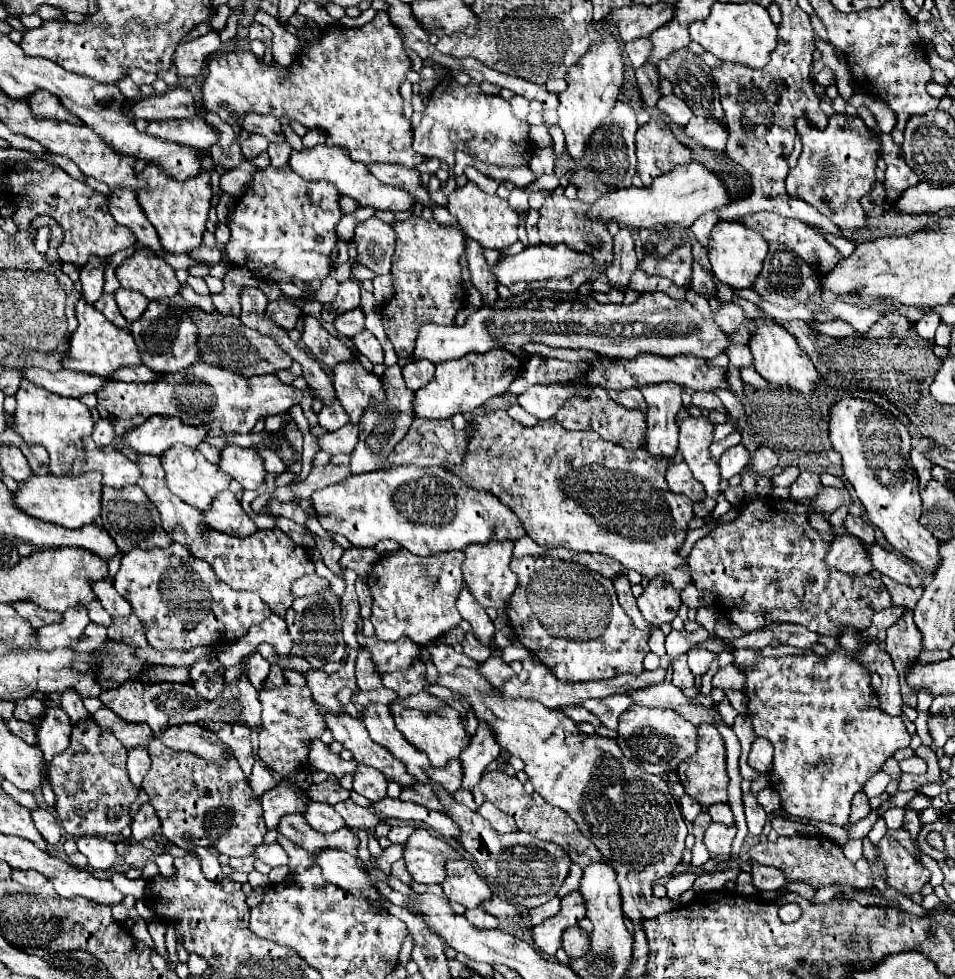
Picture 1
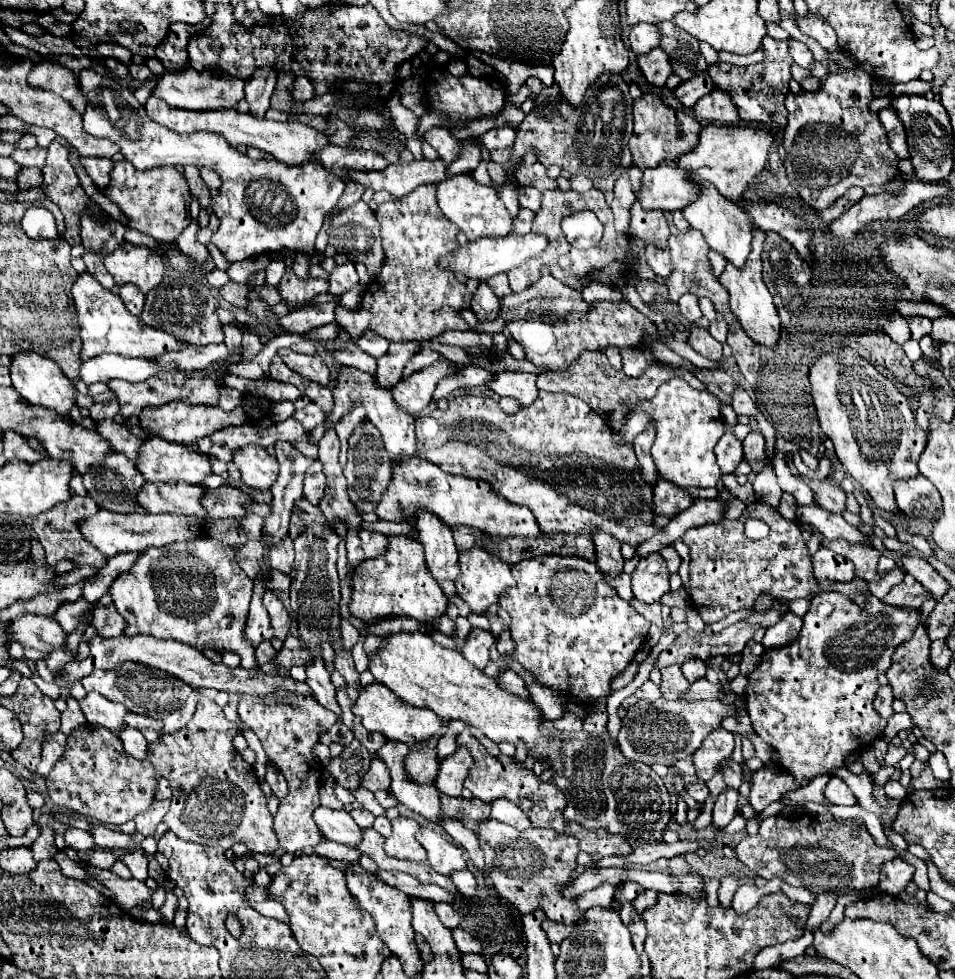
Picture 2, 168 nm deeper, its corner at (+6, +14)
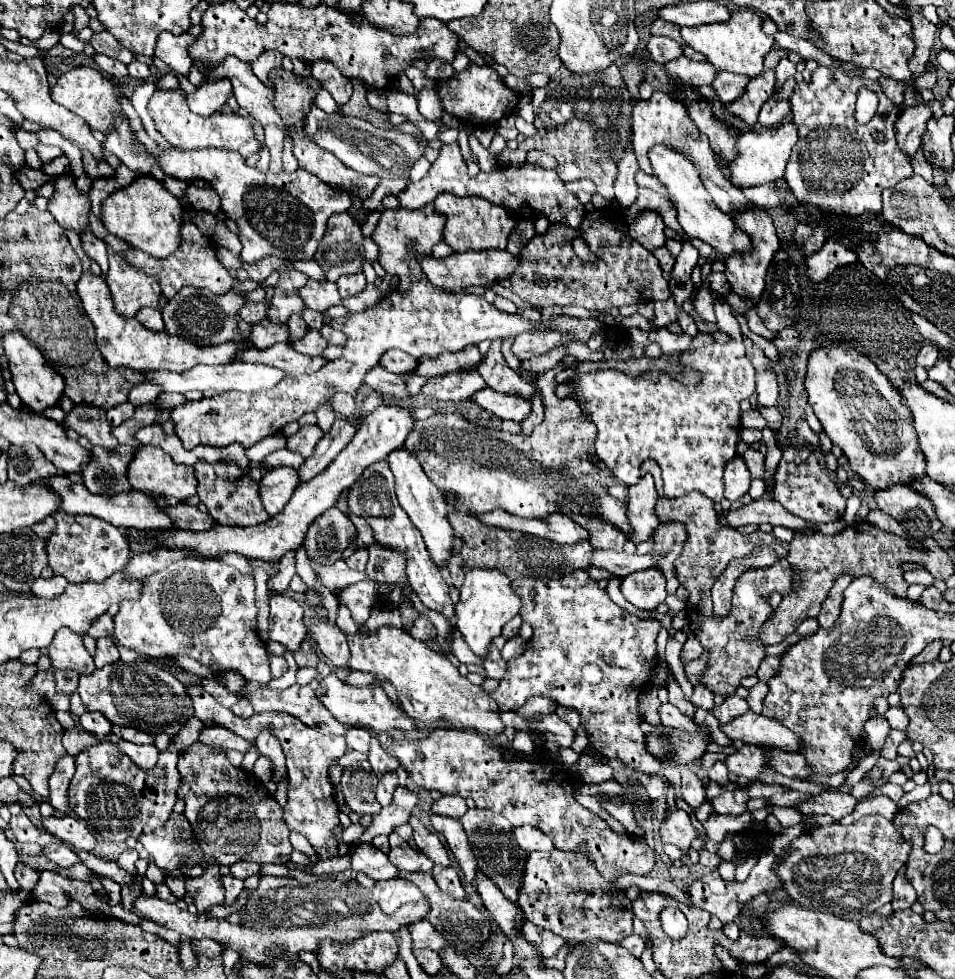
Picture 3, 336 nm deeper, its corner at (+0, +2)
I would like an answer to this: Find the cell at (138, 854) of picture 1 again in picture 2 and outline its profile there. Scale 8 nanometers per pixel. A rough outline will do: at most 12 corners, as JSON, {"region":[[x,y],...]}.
{"region":[[89,824],[101,850],[126,849],[131,835]]}

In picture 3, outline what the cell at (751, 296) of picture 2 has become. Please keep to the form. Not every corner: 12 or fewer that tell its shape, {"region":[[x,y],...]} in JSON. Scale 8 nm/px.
{"region":[[753,206],[735,224],[749,234],[745,256],[727,256],[731,292],[759,304],[781,248],[771,216]]}

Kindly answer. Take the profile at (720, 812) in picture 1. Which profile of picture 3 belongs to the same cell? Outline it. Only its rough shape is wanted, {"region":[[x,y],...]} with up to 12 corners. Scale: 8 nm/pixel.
{"region":[[683,770],[683,800],[691,808],[701,808],[705,788],[697,774]]}

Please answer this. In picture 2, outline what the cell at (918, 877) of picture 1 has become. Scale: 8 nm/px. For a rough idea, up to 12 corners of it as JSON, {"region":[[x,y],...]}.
{"region":[[905,860],[881,868],[879,890],[899,896],[915,868]]}

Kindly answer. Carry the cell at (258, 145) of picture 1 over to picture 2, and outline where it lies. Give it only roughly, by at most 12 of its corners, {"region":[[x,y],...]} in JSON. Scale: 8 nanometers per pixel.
{"region":[[259,68],[245,84],[255,116],[265,116],[277,82],[275,70]]}

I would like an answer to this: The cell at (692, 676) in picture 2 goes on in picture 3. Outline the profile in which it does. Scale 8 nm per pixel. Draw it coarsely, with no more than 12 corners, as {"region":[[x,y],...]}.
{"region":[[705,684],[693,688],[691,702],[705,710],[715,706]]}

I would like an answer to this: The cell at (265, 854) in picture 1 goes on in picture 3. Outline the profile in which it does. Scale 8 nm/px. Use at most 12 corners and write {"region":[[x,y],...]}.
{"region":[[203,688],[195,716],[247,740],[273,730],[287,758],[283,820],[321,860],[337,856],[329,766],[347,750],[283,712],[239,718]]}

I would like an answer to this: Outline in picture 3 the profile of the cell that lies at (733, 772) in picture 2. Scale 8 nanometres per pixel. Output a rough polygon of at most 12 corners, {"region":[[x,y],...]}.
{"region":[[715,762],[709,778],[719,786],[729,784],[729,772],[723,762]]}

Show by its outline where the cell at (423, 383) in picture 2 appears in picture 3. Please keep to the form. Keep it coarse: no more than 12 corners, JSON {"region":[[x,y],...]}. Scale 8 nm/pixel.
{"region":[[381,406],[343,452],[257,526],[123,528],[201,556],[279,560],[361,472],[401,448],[413,408]]}

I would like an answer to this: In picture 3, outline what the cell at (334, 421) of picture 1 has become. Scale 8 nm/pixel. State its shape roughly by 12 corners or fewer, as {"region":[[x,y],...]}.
{"region":[[303,426],[287,446],[309,458],[323,438],[319,426]]}

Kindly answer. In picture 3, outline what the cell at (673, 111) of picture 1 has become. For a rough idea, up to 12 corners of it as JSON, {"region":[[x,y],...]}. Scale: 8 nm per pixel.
{"region":[[717,72],[711,88],[727,104],[737,100],[749,78]]}

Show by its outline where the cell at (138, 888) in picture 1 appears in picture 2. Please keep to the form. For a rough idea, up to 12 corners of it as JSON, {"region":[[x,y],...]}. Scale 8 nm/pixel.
{"region":[[93,850],[87,858],[97,868],[111,868],[115,854]]}

